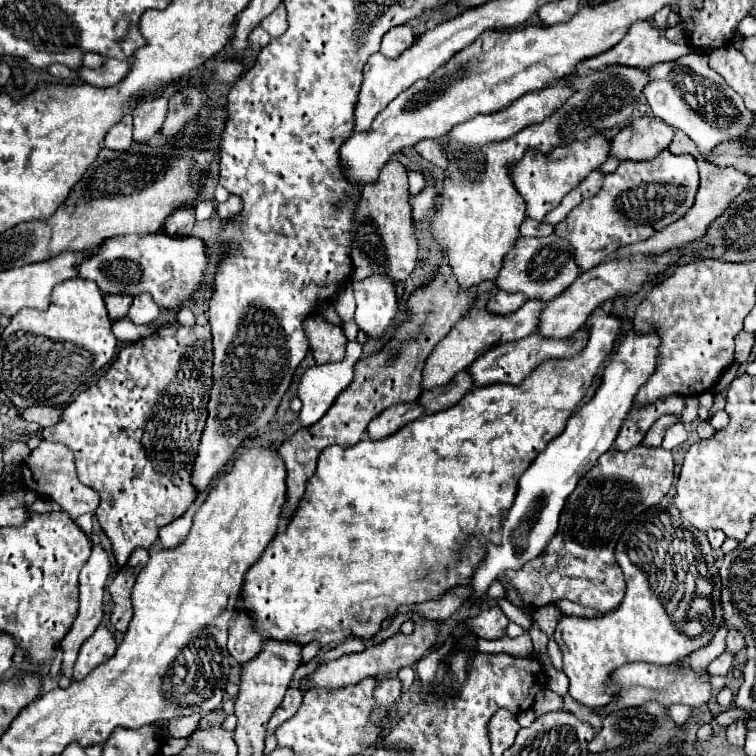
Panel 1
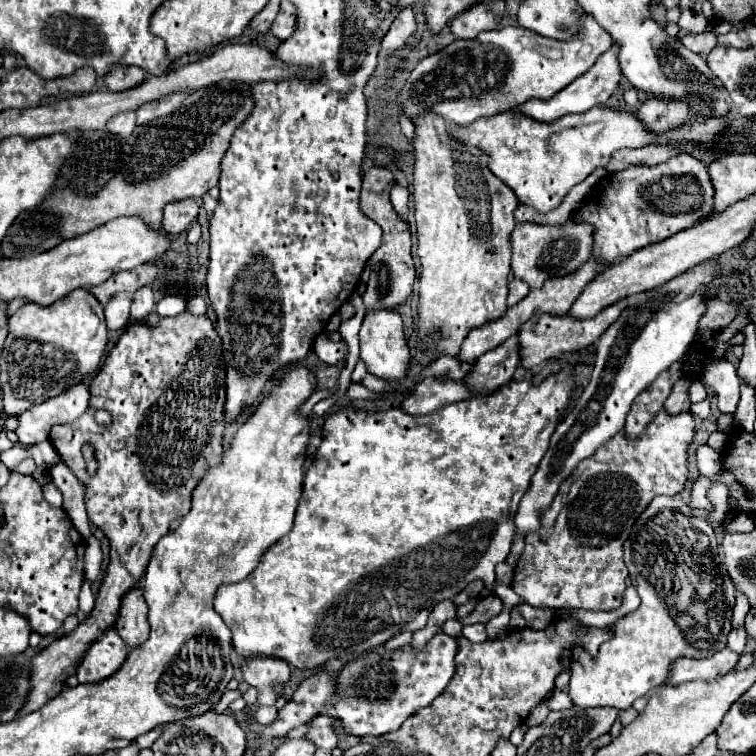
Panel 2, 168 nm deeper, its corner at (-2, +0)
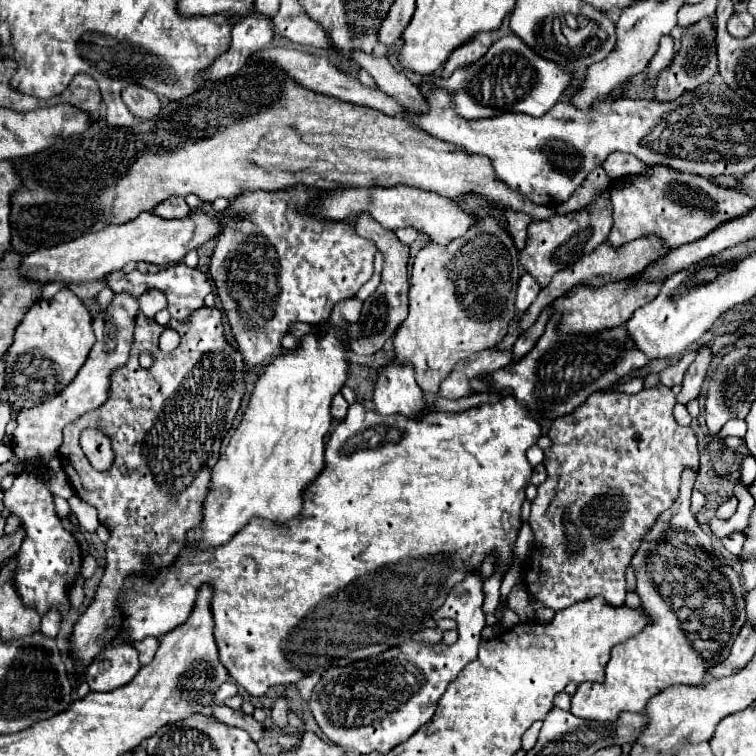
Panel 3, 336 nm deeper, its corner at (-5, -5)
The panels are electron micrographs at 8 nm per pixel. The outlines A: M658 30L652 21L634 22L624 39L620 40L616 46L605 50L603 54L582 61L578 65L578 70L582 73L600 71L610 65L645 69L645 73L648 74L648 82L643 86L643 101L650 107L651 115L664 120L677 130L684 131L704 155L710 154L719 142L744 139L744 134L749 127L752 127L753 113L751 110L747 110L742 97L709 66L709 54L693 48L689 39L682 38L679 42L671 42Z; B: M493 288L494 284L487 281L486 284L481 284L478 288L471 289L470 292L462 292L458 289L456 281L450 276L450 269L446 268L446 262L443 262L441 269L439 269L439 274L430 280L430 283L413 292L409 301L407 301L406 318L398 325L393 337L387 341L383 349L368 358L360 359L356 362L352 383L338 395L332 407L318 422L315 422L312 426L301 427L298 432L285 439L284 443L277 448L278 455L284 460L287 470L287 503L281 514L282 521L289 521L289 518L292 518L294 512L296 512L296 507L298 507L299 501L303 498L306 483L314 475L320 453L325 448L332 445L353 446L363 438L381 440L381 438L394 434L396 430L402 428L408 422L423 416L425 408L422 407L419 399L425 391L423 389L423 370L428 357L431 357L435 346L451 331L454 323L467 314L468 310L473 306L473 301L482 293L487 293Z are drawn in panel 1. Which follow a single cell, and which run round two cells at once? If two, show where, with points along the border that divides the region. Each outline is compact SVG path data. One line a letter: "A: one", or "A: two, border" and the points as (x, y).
A: two, border (693, 48), (683, 56), (673, 58), (667, 62), (654, 63), (645, 69)
B: two, border (418, 401), (396, 403), (386, 407), (369, 422), (364, 432), (365, 437)

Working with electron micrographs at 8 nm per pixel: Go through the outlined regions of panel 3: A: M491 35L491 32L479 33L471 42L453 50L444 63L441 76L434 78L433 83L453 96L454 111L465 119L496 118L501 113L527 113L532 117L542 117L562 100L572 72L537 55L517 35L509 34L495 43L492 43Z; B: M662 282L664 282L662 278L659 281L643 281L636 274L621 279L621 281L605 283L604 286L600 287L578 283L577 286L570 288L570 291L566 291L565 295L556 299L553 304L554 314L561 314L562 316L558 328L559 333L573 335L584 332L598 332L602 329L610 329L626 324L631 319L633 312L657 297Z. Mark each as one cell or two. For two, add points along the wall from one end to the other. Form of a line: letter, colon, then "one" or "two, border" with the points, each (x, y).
A: two, border (492, 43), (475, 62), (467, 66), (458, 67), (447, 76), (441, 76)
B: one

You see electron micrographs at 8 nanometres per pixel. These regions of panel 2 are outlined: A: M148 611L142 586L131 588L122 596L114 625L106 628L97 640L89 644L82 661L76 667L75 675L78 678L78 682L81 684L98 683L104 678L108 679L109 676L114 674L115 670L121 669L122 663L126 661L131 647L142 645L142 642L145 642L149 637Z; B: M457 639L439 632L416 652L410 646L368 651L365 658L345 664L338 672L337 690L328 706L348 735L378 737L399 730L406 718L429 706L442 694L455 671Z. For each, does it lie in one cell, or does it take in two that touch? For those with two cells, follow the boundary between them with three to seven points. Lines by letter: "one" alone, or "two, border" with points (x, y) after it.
A: two, border (114, 625), (113, 627), (119, 636), (131, 646)
B: one

